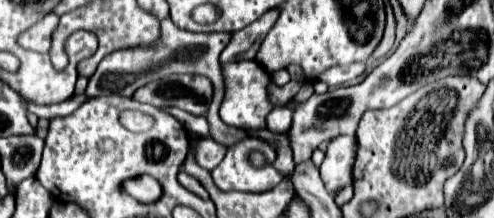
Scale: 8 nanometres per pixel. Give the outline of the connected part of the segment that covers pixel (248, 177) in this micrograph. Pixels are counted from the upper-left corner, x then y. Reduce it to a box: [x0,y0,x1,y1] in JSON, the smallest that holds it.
[212,138,284,192]

